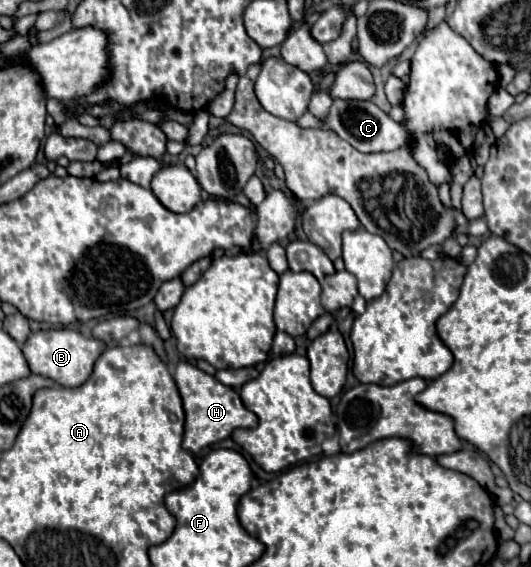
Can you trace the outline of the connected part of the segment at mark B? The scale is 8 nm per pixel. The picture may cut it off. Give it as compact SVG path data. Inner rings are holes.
M62 328L62 330L40 330L40 332L32 332L26 340L26 344L22 346L22 352L30 364L30 370L34 374L52 378L56 382L60 382L62 386L82 386L88 376L92 374L94 362L98 360L98 356L106 350L106 344L98 338L86 338L74 330Z

